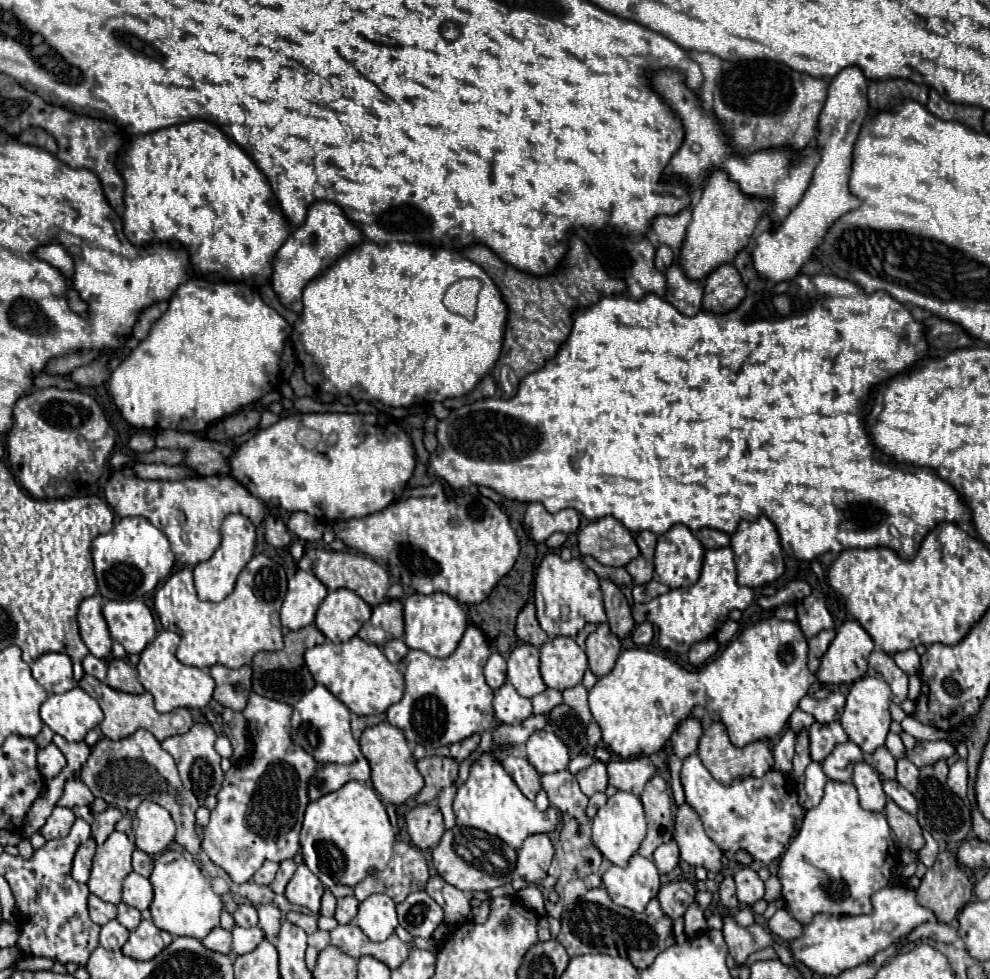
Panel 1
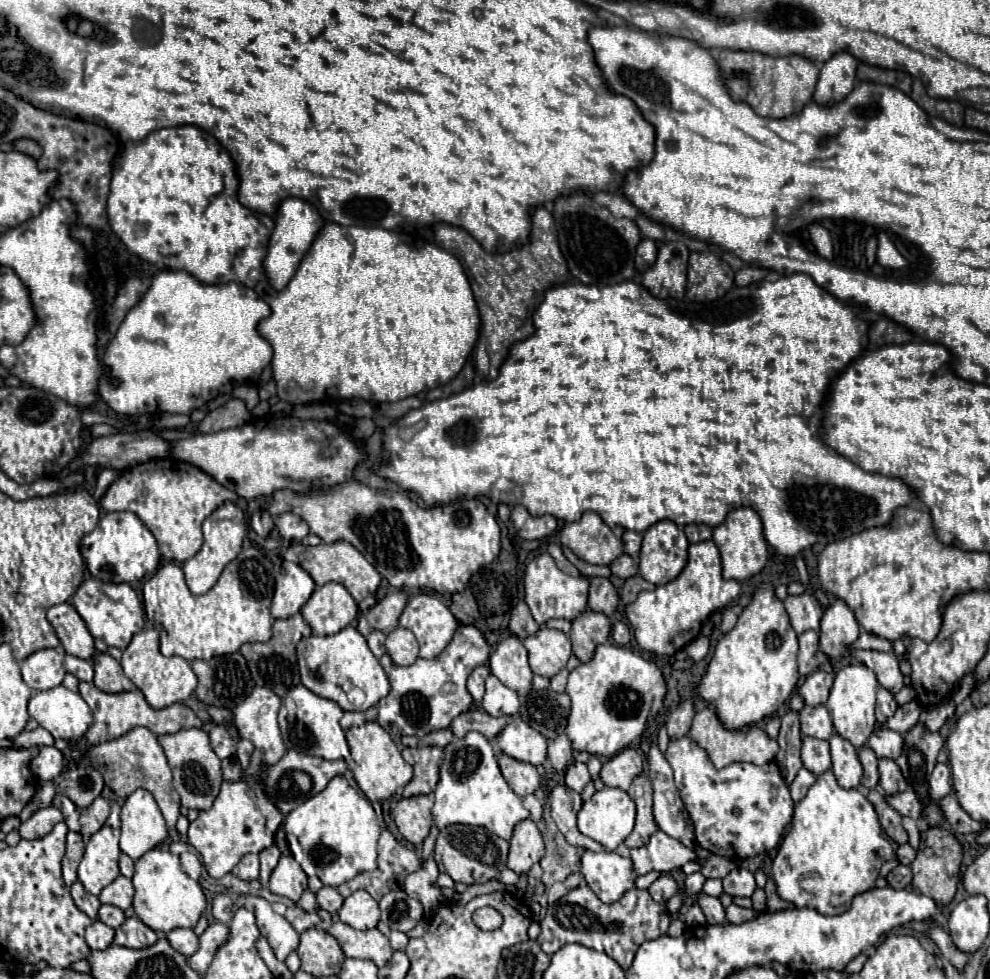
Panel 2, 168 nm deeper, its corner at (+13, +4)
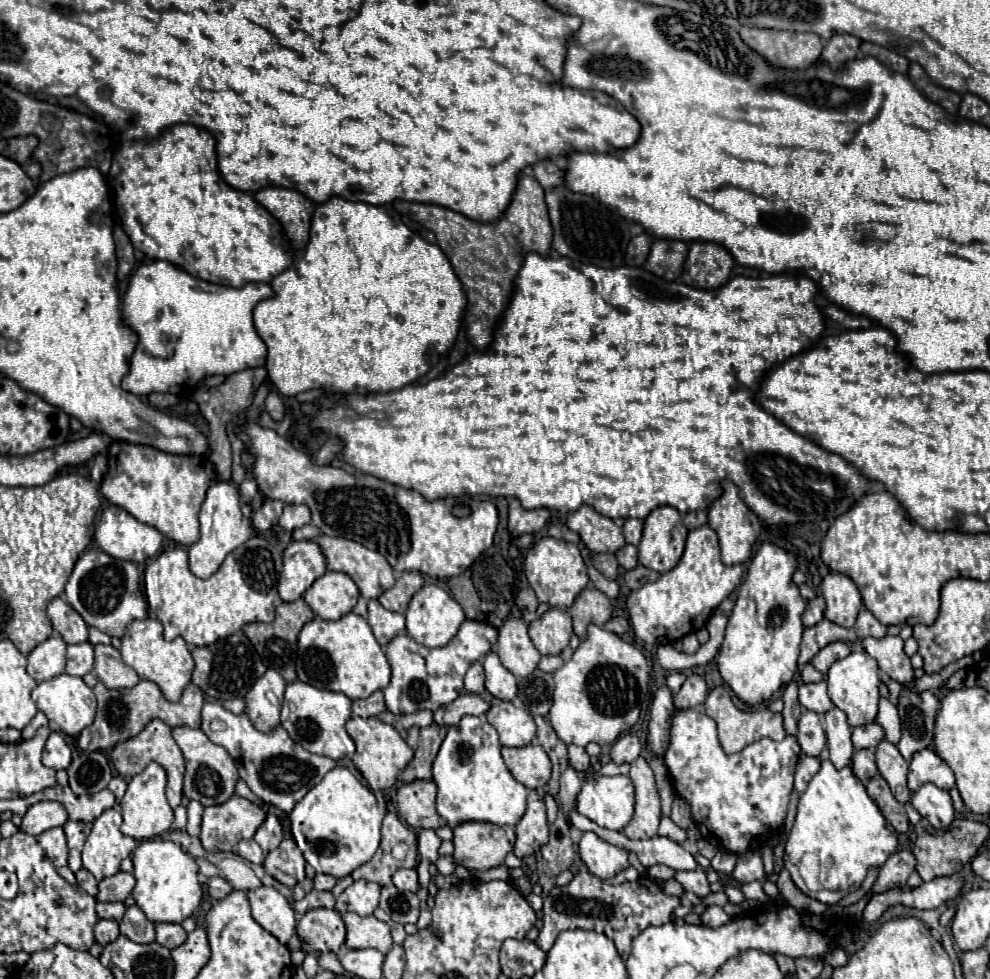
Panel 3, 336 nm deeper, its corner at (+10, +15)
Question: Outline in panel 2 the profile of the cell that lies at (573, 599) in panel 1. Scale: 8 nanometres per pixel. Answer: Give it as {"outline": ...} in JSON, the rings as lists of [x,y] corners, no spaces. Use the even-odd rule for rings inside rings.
{"outline":[[[543,552],[537,558],[533,558],[523,574],[523,584],[525,584],[525,602],[535,618],[537,624],[545,624],[551,618],[565,618],[565,620],[575,620],[581,616],[587,608],[587,592],[589,592],[589,578],[585,576],[569,576],[561,572],[553,558]]]}

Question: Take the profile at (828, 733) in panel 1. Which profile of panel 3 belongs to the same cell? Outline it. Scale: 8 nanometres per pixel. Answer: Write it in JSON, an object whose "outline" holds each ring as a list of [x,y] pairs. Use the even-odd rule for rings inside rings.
{"outline":[[[820,681],[820,683],[802,683],[800,685],[798,701],[802,703],[804,709],[812,709],[812,711],[816,711],[820,715],[834,707],[834,703],[830,701],[830,697],[826,693],[826,681]]]}

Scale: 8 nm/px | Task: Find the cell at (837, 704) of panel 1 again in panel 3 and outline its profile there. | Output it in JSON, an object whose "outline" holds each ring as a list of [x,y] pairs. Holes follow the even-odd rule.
{"outline":[[[834,641],[834,643],[828,643],[826,647],[822,647],[822,649],[818,651],[818,655],[812,659],[812,665],[816,665],[816,669],[820,669],[822,673],[826,673],[834,661],[846,657],[848,653],[850,653],[848,643],[844,643],[844,641]]]}

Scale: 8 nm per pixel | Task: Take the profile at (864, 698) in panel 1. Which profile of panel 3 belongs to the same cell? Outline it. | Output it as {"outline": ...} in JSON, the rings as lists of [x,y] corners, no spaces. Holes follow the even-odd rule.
{"outline":[[[866,651],[860,653],[850,653],[844,659],[838,659],[836,663],[832,663],[832,667],[828,669],[828,695],[832,699],[832,703],[842,709],[848,717],[848,723],[852,727],[856,725],[866,725],[872,723],[876,719],[878,713],[878,685],[880,685],[880,669],[874,657],[870,657]]]}

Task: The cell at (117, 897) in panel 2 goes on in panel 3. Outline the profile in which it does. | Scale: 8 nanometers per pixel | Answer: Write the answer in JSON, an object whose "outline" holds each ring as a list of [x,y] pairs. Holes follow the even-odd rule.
{"outline":[[[118,871],[116,875],[112,877],[106,877],[98,883],[98,895],[96,899],[98,901],[124,901],[132,889],[134,889],[134,877],[132,873],[124,873],[124,871]]]}

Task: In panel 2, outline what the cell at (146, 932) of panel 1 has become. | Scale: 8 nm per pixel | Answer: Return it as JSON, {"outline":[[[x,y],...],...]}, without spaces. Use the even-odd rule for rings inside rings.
{"outline":[[[137,916],[127,918],[121,928],[115,930],[115,944],[125,946],[125,948],[147,948],[157,942],[157,932],[147,928]]]}

